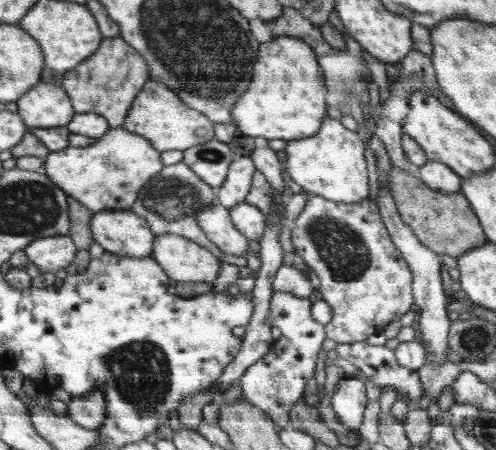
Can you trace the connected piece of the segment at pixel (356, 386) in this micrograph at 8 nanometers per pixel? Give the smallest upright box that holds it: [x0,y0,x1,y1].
[331,377,367,427]

